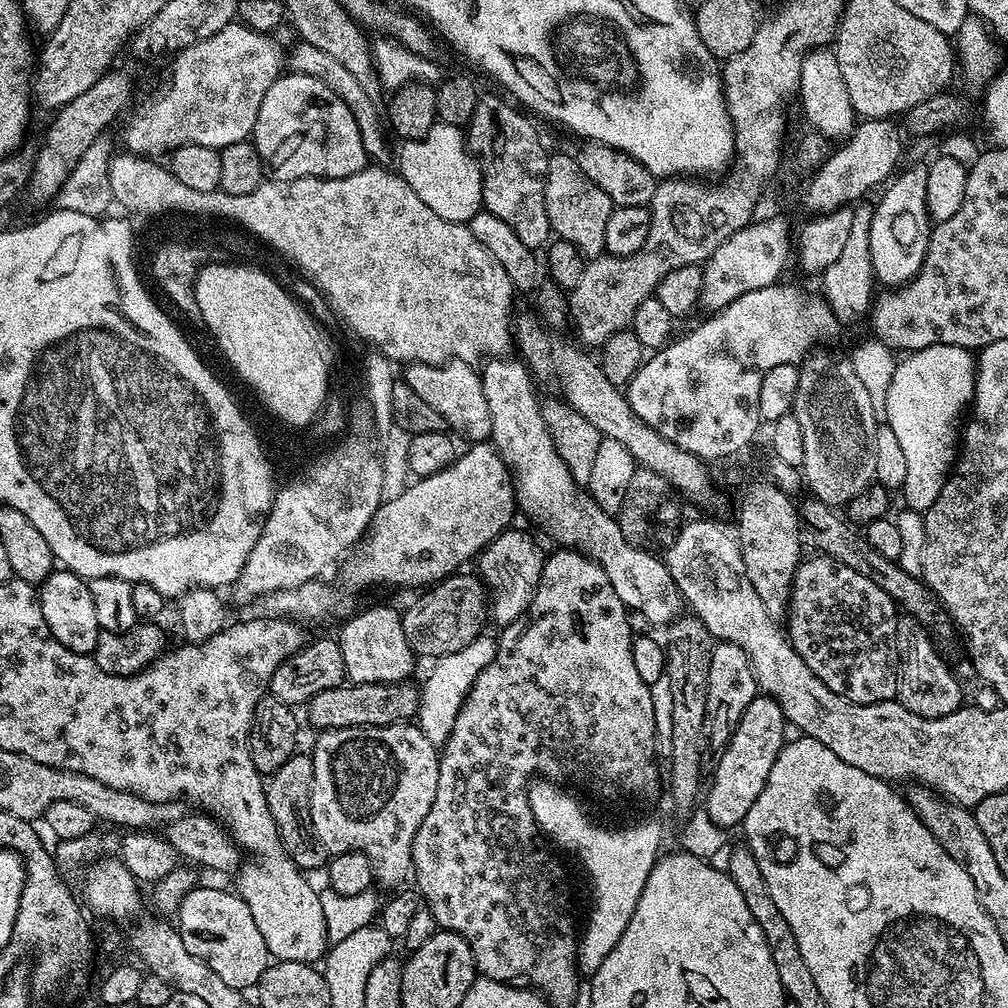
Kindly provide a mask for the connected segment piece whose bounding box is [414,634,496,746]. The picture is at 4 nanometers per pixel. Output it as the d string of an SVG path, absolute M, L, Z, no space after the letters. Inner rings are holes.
M487 634L477 636L474 642L462 646L462 650L454 650L454 654L435 657L432 669L428 672L424 684L419 689L420 708L417 710L414 720L430 738L430 742L437 746L442 746L448 741L450 730L454 726L454 718L458 710L464 704L464 697L468 695L470 686L478 678L478 674L496 657L496 644Z

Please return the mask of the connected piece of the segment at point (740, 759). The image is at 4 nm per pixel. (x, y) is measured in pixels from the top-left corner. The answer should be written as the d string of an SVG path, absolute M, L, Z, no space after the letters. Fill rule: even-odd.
M756 695L746 706L742 718L738 721L716 769L712 772L712 785L708 788L708 813L707 819L715 827L723 830L743 825L746 814L750 814L750 806L758 802L758 794L766 786L770 778L770 769L774 766L774 758L784 748L786 743L786 721L784 712L778 702L771 696Z

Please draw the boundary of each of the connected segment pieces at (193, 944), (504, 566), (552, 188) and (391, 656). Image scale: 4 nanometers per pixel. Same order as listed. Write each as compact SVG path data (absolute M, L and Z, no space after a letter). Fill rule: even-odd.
M194 887L180 903L179 916L178 931L186 950L206 962L226 986L248 990L259 982L268 969L270 953L254 923L254 914L250 914L250 906L246 906L240 895L235 891L223 892L220 888Z
M508 528L495 537L476 558L477 573L488 589L490 616L499 626L507 626L528 608L536 594L541 570L546 563L546 552L524 532Z
M575 155L548 156L548 175L544 182L546 214L553 233L559 239L570 242L580 251L581 256L591 258L605 251L606 222L612 216L614 205L607 194L576 164Z
M380 604L377 608L364 608L340 628L338 639L342 650L345 677L351 683L398 683L407 681L418 657L402 630L401 613Z

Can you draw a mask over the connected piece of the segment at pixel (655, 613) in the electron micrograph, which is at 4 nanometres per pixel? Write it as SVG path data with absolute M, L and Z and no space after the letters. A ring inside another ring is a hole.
M492 358L483 367L479 374L490 410L490 440L514 477L519 511L541 524L560 543L557 545L582 552L600 564L625 608L645 615L653 626L672 624L681 615L682 597L670 570L657 553L652 553L655 551L631 544L622 534L619 519L604 512L592 495L574 482L540 413L542 400L532 389L534 377L528 365L519 358Z

